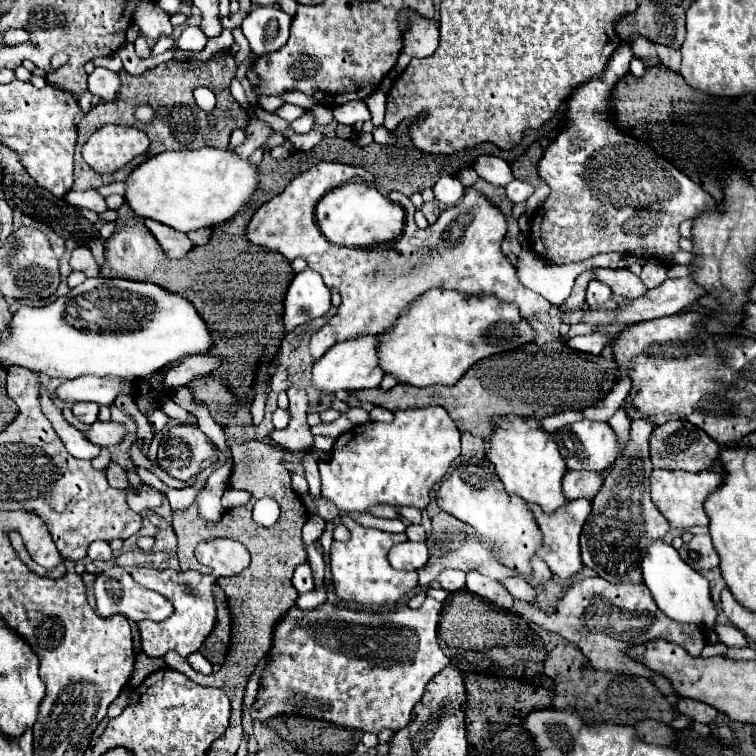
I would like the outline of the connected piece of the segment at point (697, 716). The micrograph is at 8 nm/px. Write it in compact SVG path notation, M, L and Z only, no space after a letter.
M680 699L678 709L680 709L680 713L684 713L690 719L700 721L700 723L710 723L718 715L718 711L714 707L710 707L706 703L700 703L696 699Z

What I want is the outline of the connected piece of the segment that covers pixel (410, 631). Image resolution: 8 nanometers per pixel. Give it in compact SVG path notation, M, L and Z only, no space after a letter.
M426 597L424 605L416 611L402 607L400 611L386 615L370 615L366 611L356 613L328 603L320 605L316 611L298 611L292 607L276 625L270 663L262 673L258 699L250 707L252 719L266 721L280 713L296 713L370 733L380 733L384 727L392 731L402 729L410 721L414 705L422 699L428 681L450 665L450 659L438 643L440 613L442 603L432 597Z

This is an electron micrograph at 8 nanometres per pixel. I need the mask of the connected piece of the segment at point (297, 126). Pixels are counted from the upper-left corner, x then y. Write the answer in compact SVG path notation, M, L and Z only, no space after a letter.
M312 111L304 113L298 121L292 121L292 129L296 133L308 133L312 127L314 127L314 113Z

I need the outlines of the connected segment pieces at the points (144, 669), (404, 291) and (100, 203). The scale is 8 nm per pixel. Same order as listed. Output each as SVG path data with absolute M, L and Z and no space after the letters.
M138 653L138 657L136 657L136 667L134 667L130 685L132 685L132 687L140 687L140 683L144 683L144 679L146 679L148 675L152 675L152 671L158 671L158 669L162 669L162 667L166 667L162 659L152 659L152 657L144 655L144 653Z
M314 165L312 169L298 175L280 195L264 203L254 213L246 233L252 243L278 251L290 261L294 257L304 259L312 271L322 275L324 283L330 289L336 289L340 293L342 303L338 307L338 313L310 339L310 355L314 361L318 361L336 343L386 331L418 295L430 289L450 289L470 295L494 295L500 301L516 303L524 319L550 311L550 301L520 285L516 269L500 251L502 239L506 235L504 215L472 187L466 189L466 195L458 205L446 209L438 221L426 229L420 229L414 223L416 209L412 201L398 191L390 191L388 197L406 211L404 231L400 237L396 237L394 243L382 243L374 249L338 247L334 243L328 243L316 227L314 219L318 199L322 199L330 189L358 181L358 177L364 183L374 183L372 173L354 173L352 165Z
M88 189L88 191L70 191L66 195L66 201L70 205L76 205L76 207L86 207L90 211L98 211L98 213L104 213L108 207L106 207L106 201L104 197L96 191L96 189Z

